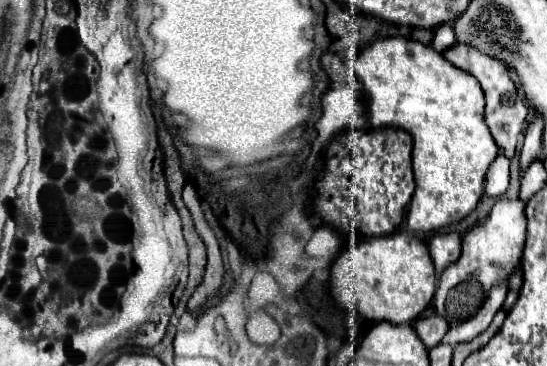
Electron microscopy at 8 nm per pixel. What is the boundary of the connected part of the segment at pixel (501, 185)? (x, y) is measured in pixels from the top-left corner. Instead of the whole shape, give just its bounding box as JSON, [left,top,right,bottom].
[486,155,510,197]

